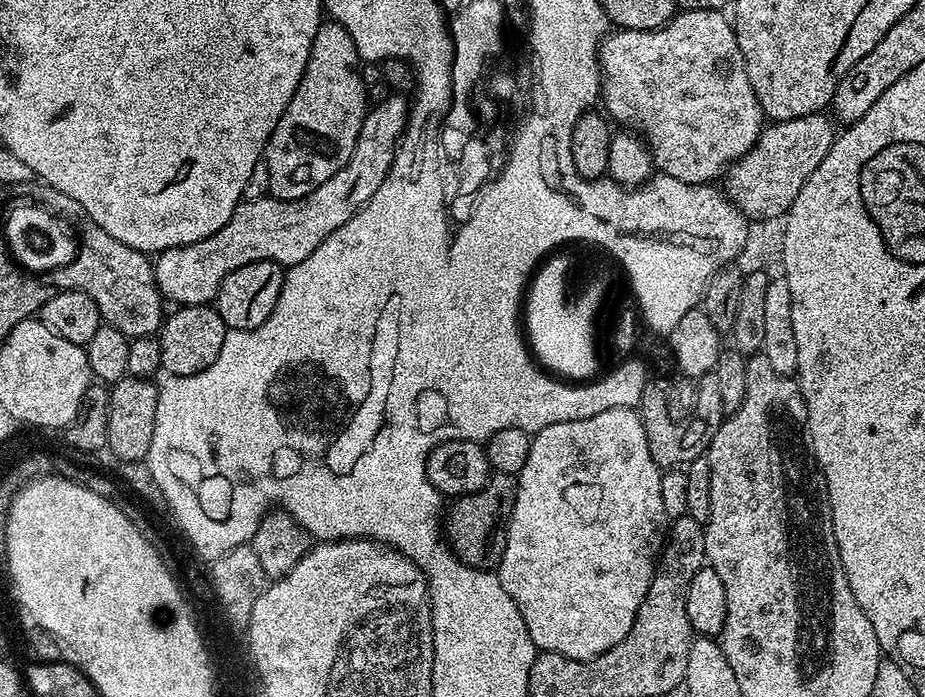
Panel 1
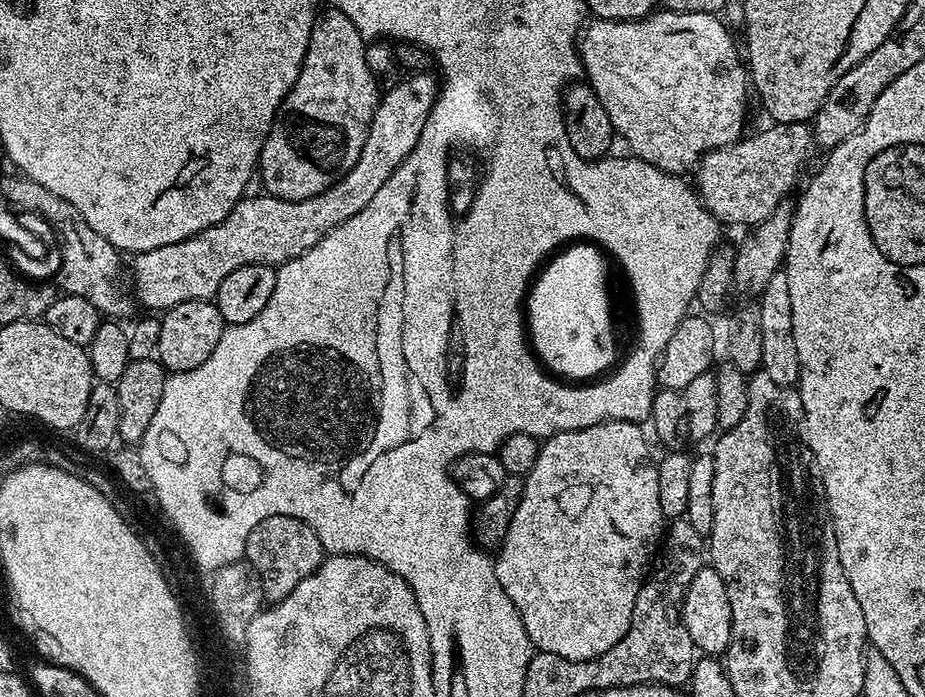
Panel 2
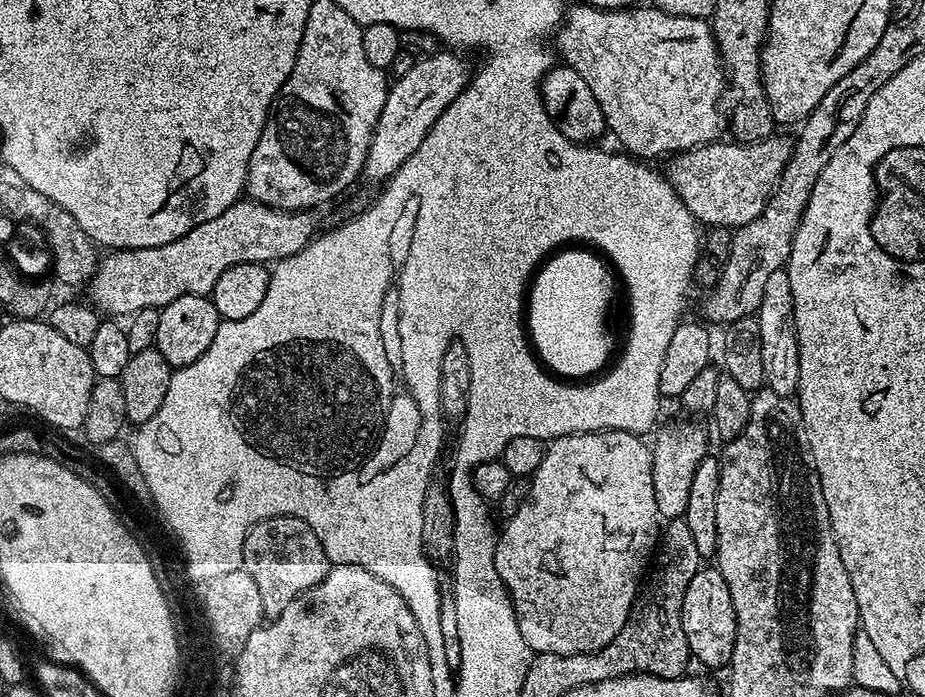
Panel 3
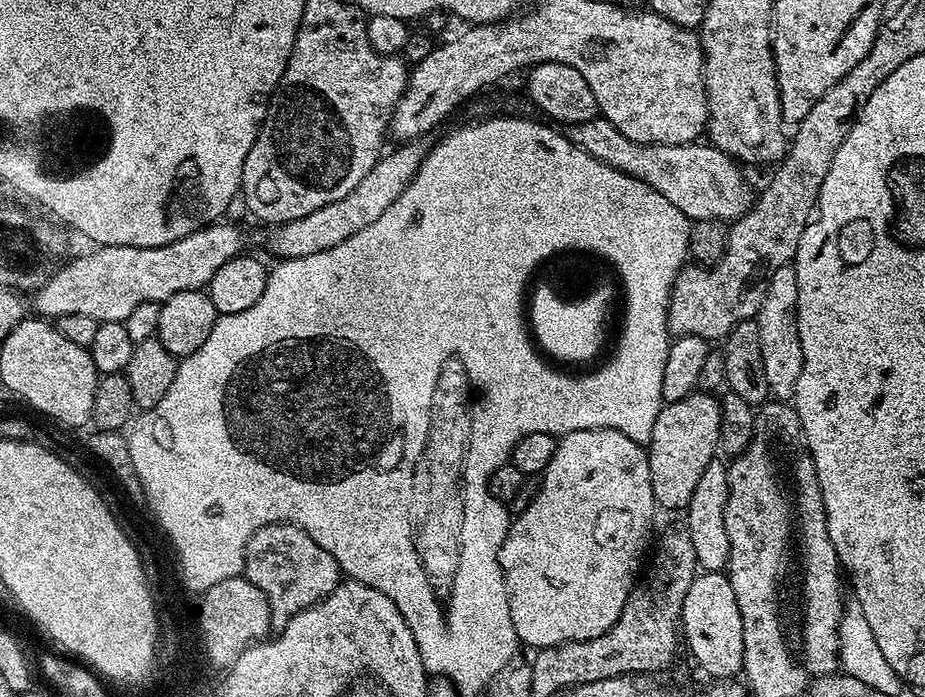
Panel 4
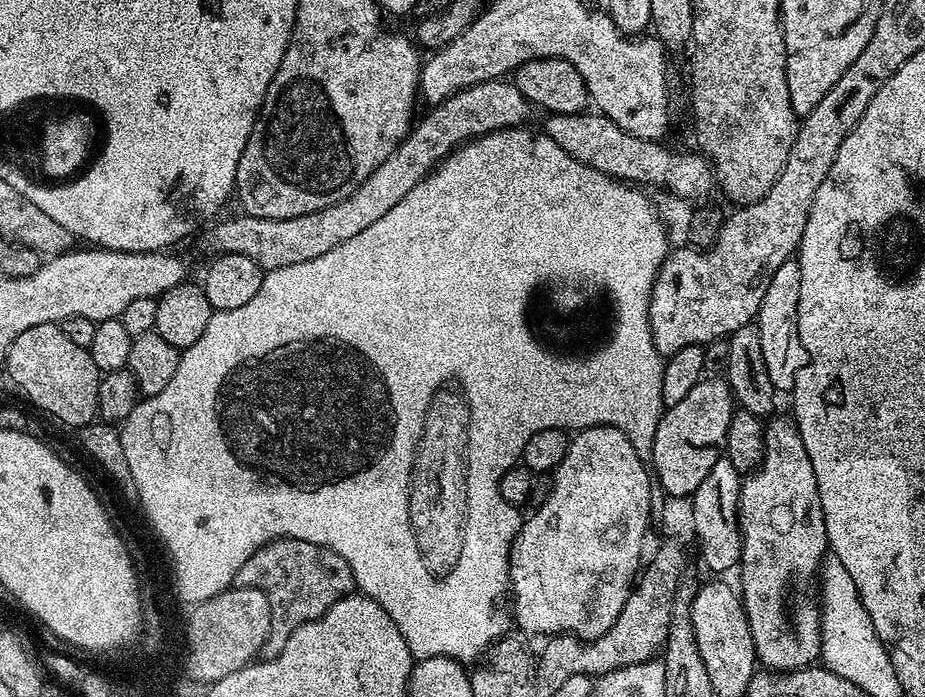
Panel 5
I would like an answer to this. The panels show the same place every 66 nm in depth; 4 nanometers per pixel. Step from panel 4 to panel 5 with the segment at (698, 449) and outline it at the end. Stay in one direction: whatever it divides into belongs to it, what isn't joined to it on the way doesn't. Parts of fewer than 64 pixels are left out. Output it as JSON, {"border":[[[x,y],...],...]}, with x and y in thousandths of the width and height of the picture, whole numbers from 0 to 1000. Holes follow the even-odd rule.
{"border":[[[759,542],[752,549],[750,560],[746,560],[746,565],[742,565],[742,571],[737,571],[737,577],[733,577],[733,582],[718,585],[718,597],[715,600],[710,621],[705,630],[706,648],[703,653],[703,671],[707,679],[708,693],[711,700],[711,693],[714,693],[719,713],[742,712],[746,714],[752,707],[755,697],[759,697],[763,680],[768,680],[768,669],[772,669],[772,663],[781,659],[792,590],[791,562],[787,557],[787,547],[783,542]]]}

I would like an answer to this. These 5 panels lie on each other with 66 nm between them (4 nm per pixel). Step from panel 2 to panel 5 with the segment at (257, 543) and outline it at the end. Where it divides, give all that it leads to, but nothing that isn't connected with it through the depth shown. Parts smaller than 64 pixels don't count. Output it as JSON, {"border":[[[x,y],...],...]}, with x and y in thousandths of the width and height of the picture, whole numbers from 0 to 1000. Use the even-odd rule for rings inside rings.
{"border":[[[306,769],[304,775],[294,775],[290,780],[284,780],[262,812],[262,818],[255,821],[254,836],[262,844],[278,844],[288,852],[292,864],[292,910],[288,915],[283,931],[286,943],[293,944],[298,941],[309,927],[314,910],[322,904],[336,890],[343,890],[361,864],[365,864],[371,855],[377,854],[382,848],[381,819],[378,812],[374,812],[374,801],[361,795],[361,789],[349,786],[347,780],[339,778],[326,778],[312,769]]]}

